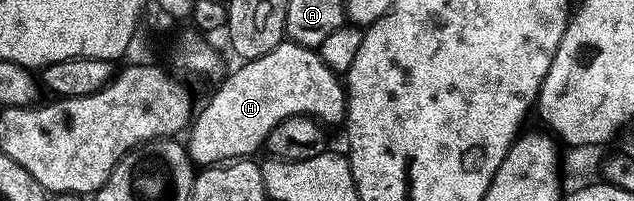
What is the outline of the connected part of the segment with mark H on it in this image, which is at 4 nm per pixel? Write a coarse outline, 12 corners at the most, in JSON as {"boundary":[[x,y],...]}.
{"boundary":[[283,40],[199,107],[197,167],[247,159],[288,118],[345,121],[345,87]]}

